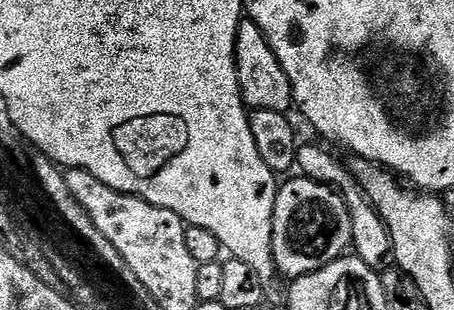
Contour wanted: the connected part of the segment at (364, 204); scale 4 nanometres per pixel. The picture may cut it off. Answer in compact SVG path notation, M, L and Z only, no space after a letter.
M301 144L296 150L296 169L303 176L310 178L311 181L323 181L324 184L332 186L336 192L344 196L344 202L350 211L352 249L355 256L363 259L371 269L383 270L393 260L392 240L386 223L370 203L368 196L362 191L362 187L357 183L356 178L352 176L352 172L348 170L347 164L343 160L340 162L330 150L323 149L323 147L328 147L323 144L320 145Z

